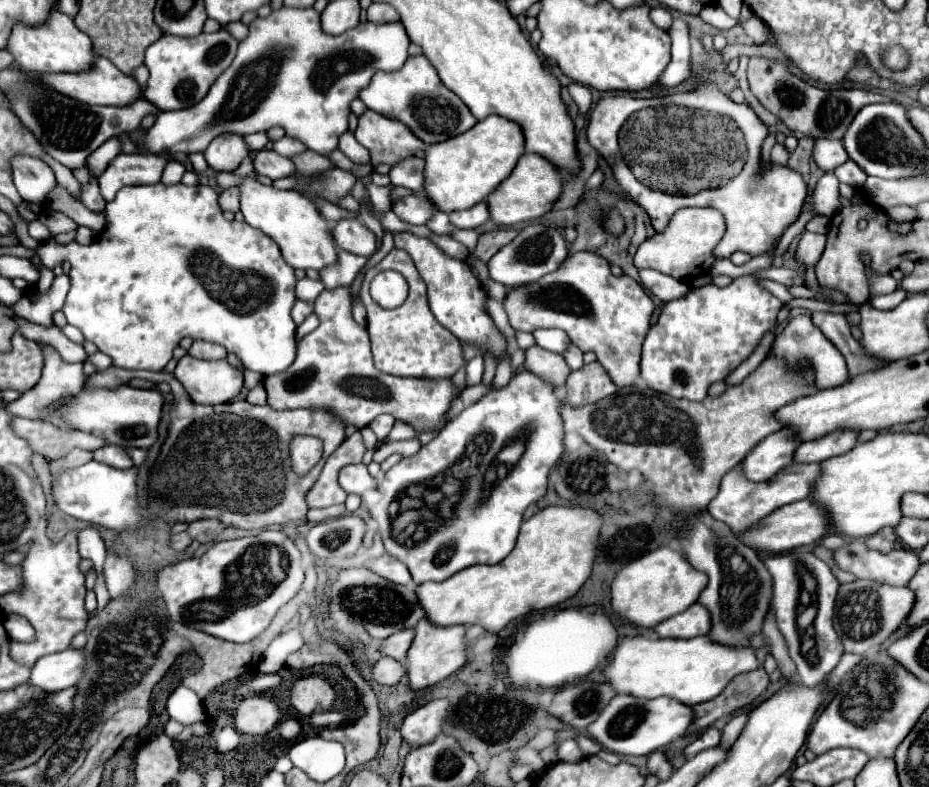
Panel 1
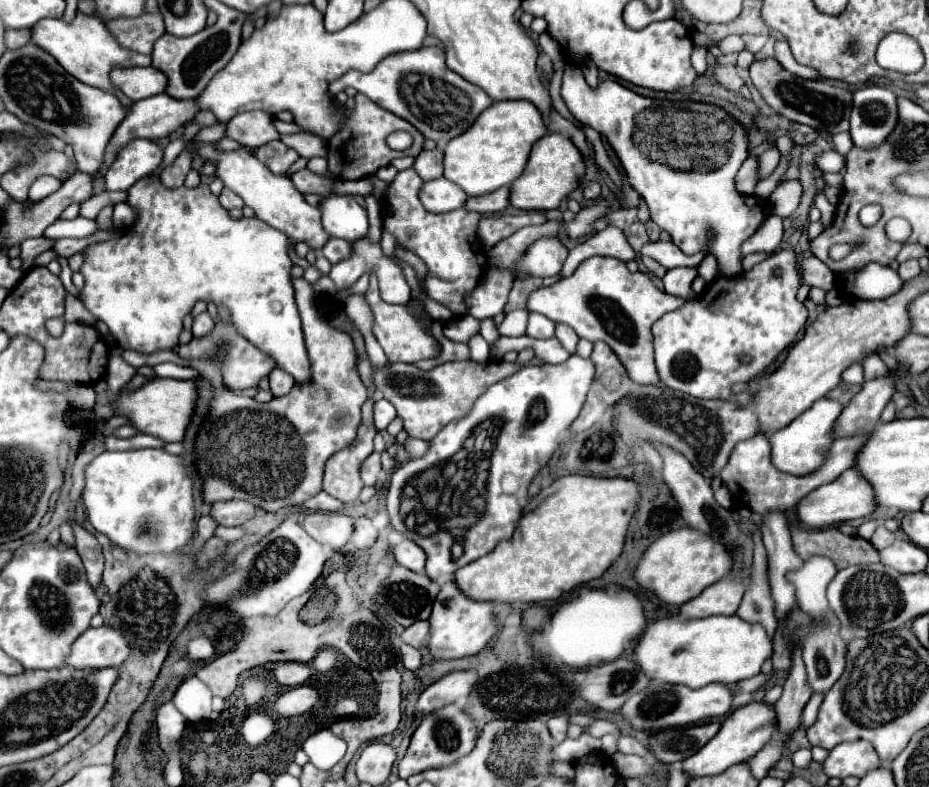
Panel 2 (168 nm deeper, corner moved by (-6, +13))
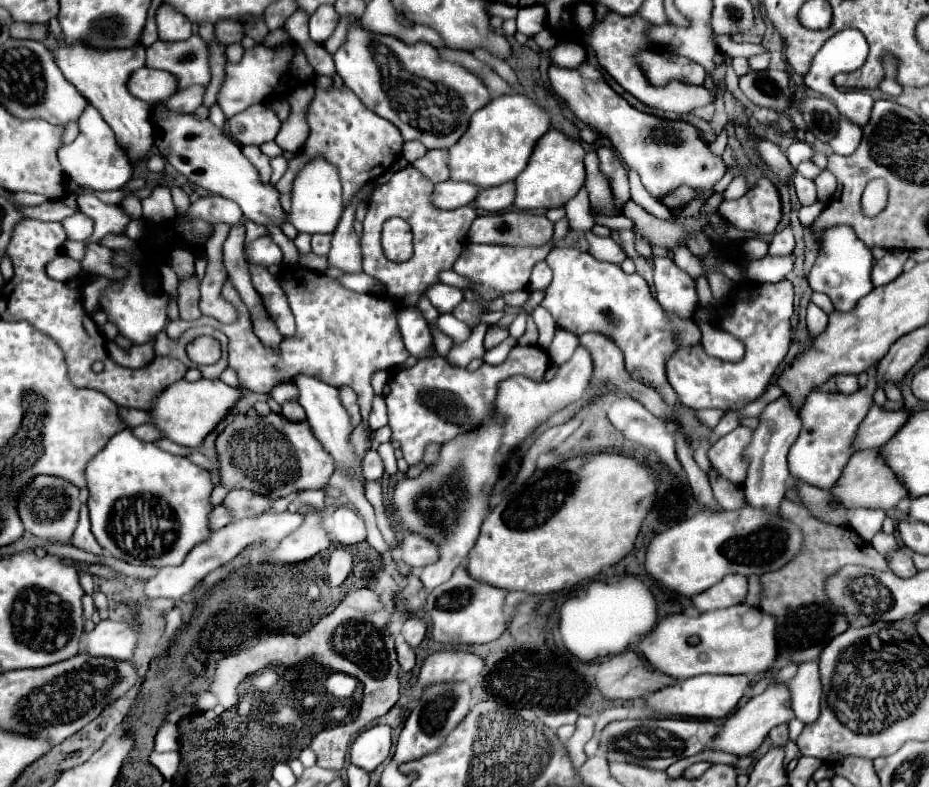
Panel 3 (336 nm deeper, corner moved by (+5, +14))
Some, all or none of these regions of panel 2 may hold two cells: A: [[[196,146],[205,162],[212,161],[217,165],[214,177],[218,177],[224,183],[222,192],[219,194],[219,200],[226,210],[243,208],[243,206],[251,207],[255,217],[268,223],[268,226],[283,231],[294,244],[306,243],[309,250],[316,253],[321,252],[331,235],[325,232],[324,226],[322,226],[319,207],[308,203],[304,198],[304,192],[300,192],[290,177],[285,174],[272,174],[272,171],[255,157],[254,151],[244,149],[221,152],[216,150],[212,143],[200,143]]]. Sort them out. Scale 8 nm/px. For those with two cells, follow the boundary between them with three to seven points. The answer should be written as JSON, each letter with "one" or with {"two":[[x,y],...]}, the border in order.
{"A":{"two":[[224,186],[233,190],[245,205]]}}

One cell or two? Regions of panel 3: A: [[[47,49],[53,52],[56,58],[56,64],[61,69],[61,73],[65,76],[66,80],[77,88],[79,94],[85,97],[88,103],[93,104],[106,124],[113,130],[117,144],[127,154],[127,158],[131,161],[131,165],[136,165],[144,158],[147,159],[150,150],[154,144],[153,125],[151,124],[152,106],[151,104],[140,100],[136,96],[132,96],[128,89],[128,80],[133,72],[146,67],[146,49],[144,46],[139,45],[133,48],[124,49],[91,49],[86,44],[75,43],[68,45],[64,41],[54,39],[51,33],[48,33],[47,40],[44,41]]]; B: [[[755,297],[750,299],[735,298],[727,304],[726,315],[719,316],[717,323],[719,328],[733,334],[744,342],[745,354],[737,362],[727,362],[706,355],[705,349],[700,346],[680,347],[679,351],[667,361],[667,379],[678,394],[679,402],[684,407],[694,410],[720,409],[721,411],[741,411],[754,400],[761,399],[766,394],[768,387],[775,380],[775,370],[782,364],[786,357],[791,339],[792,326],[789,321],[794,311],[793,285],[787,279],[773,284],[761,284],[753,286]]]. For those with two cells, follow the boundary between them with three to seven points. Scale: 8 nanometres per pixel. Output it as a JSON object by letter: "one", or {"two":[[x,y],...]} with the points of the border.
{"A":"one","B":"one"}

